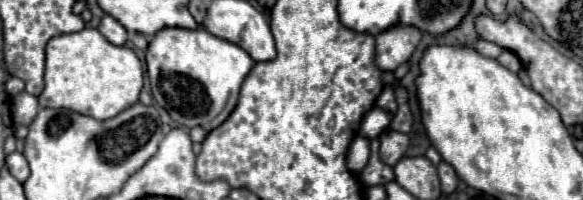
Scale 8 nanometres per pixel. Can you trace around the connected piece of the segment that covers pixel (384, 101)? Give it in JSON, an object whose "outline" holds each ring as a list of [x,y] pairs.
{"outline":[[[385,86],[383,91],[376,100],[376,106],[387,110],[389,114],[395,114],[397,112],[397,100],[395,100],[395,94],[393,94],[393,88],[391,86]]]}

